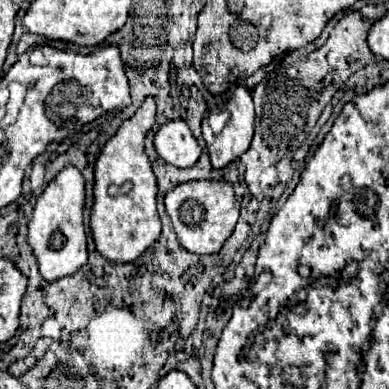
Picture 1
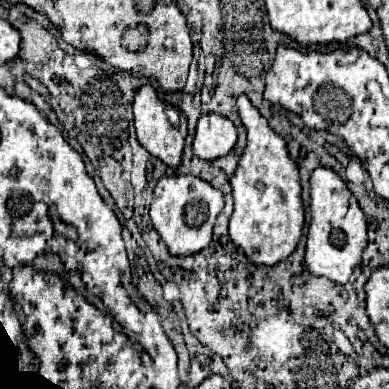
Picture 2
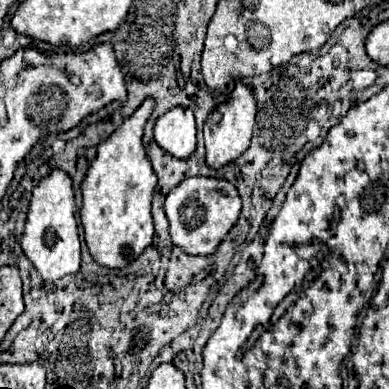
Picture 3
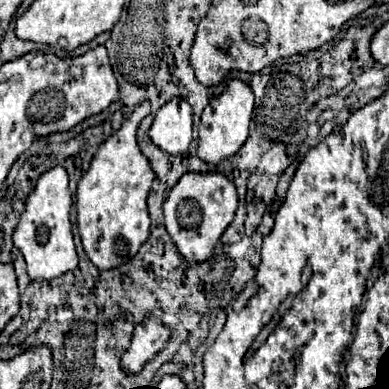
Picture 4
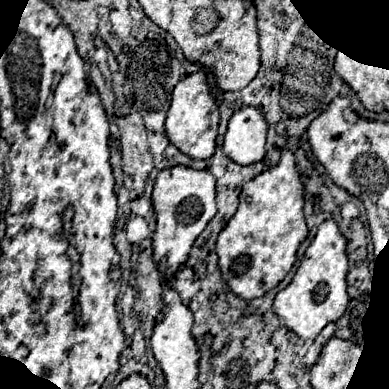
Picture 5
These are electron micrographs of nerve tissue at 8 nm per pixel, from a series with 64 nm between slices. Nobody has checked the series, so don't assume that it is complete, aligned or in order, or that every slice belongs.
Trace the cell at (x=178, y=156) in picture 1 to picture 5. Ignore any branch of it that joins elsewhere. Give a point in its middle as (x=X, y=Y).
(x=245, y=143)

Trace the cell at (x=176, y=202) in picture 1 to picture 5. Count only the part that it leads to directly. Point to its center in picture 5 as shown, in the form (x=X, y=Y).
(x=184, y=198)

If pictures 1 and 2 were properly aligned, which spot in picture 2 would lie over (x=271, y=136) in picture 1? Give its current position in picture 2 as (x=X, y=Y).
(x=119, y=136)

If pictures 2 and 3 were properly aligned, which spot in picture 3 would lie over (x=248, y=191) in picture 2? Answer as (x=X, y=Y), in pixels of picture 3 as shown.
(x=138, y=194)

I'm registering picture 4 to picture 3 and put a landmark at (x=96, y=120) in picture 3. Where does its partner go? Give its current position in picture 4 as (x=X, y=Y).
(x=97, y=122)

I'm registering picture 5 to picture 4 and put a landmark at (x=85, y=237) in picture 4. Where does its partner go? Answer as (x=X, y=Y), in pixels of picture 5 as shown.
(x=275, y=275)

